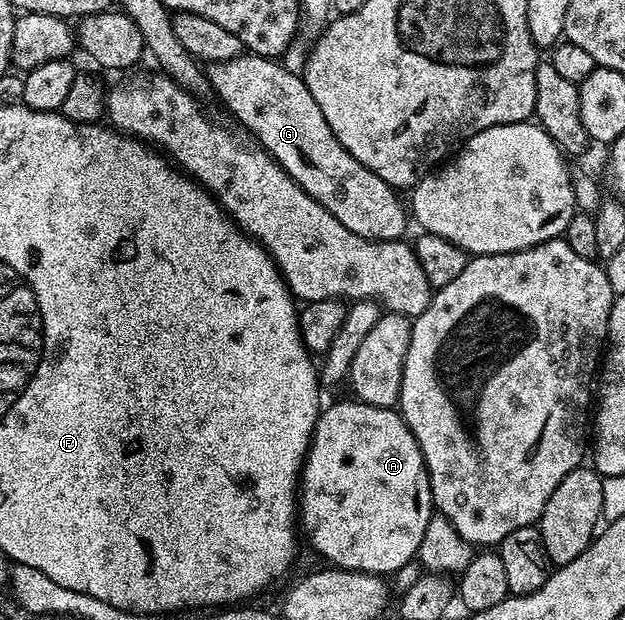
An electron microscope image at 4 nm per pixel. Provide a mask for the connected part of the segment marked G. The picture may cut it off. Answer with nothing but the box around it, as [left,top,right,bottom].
[206,53,409,241]

